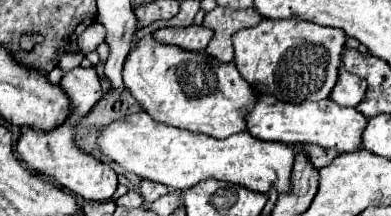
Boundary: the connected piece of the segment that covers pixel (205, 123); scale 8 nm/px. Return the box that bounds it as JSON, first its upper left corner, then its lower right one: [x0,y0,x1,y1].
[122,35,258,139]

